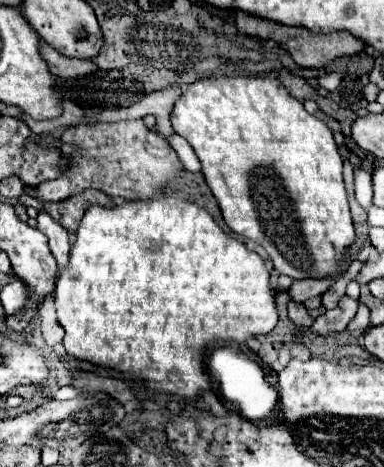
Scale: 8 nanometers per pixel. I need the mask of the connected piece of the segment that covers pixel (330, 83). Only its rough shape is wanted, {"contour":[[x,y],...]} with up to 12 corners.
{"contour":[[322,73],[319,85],[330,92],[338,89],[342,76]]}

